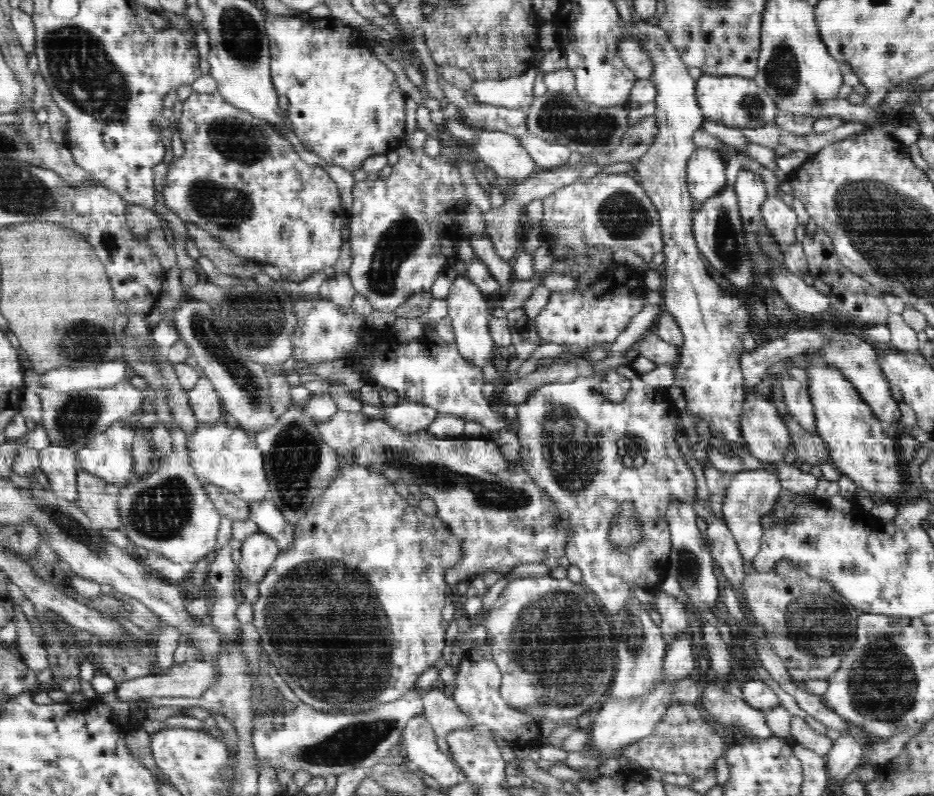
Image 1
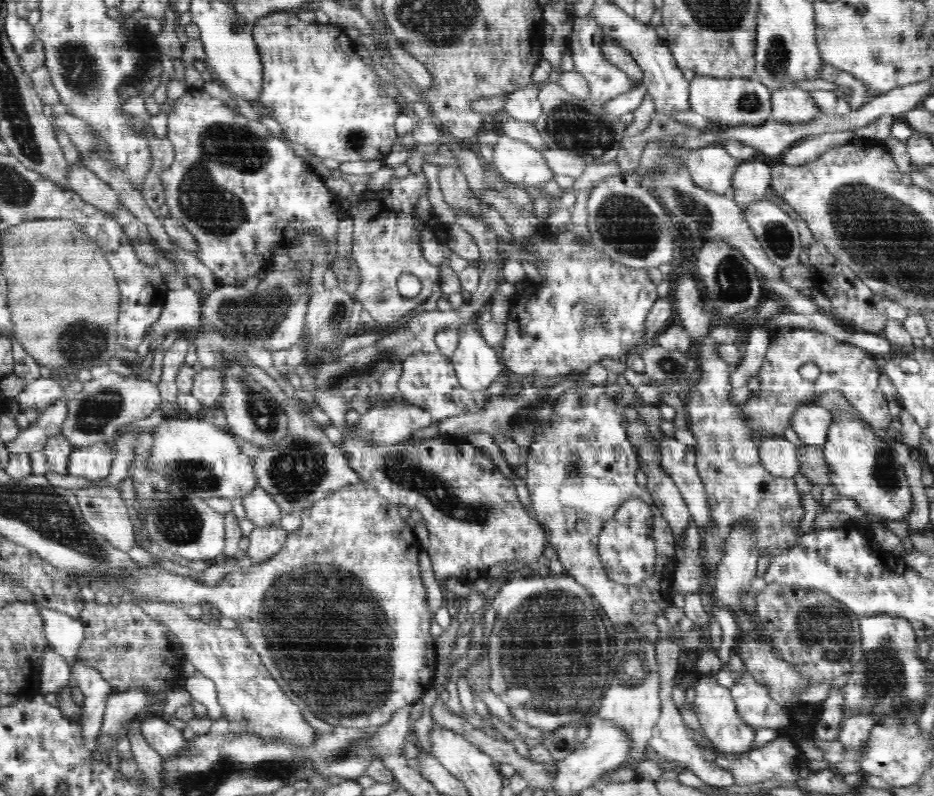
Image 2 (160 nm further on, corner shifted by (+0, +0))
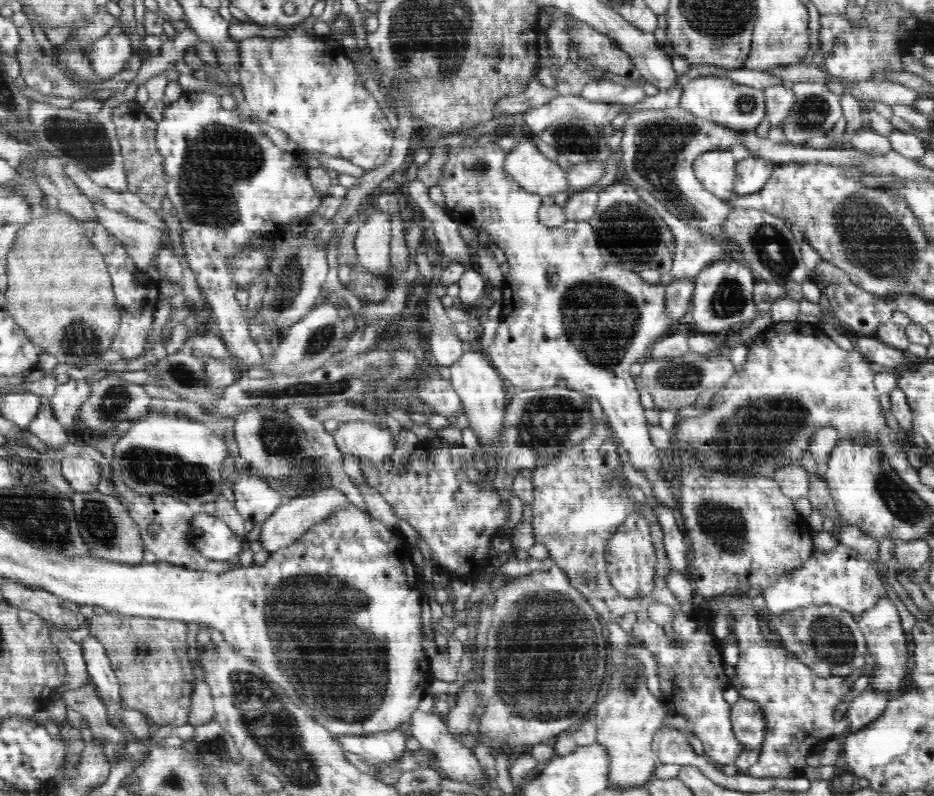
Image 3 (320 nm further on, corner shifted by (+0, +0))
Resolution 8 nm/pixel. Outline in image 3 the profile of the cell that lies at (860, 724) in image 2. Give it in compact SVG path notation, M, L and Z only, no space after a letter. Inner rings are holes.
M866 689L858 694L849 704L847 710L848 721L850 721L850 733L862 730L865 726L873 723L886 710L888 701L892 698L890 693L870 691Z

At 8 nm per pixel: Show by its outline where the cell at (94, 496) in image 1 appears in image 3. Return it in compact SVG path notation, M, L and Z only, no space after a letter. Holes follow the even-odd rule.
M98 490L75 492L71 497L71 503L79 524L79 533L83 541L89 544L93 558L122 564L144 562L146 549L141 539L139 526L118 498L114 495L102 494Z

